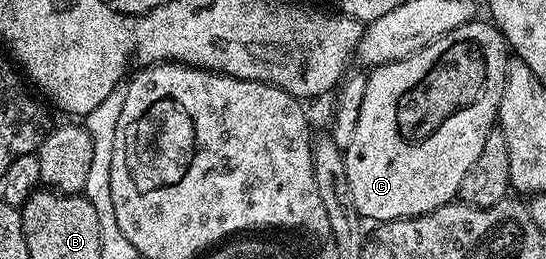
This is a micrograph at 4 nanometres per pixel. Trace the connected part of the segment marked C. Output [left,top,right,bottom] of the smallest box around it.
[344,19,508,222]

